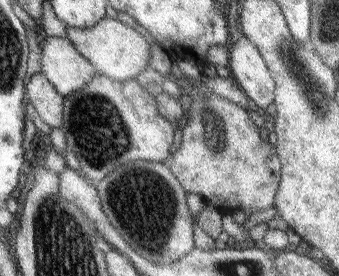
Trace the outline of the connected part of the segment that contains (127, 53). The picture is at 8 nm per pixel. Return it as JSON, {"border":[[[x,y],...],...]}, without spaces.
{"border":[[[104,17],[98,24],[84,29],[68,25],[67,38],[72,42],[72,46],[97,68],[98,74],[115,81],[136,79],[149,65],[151,45],[136,29],[118,19]]]}

